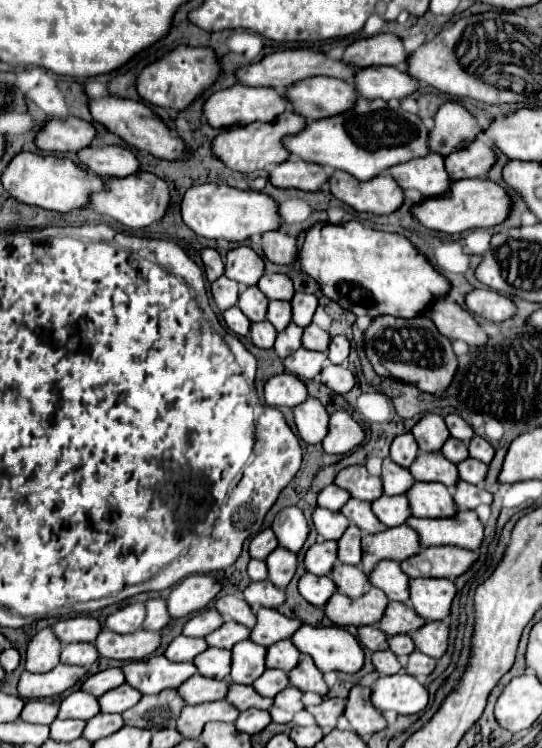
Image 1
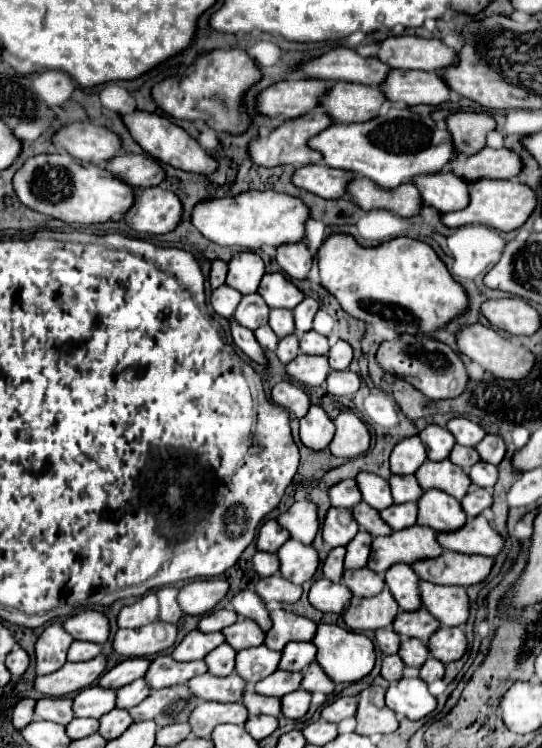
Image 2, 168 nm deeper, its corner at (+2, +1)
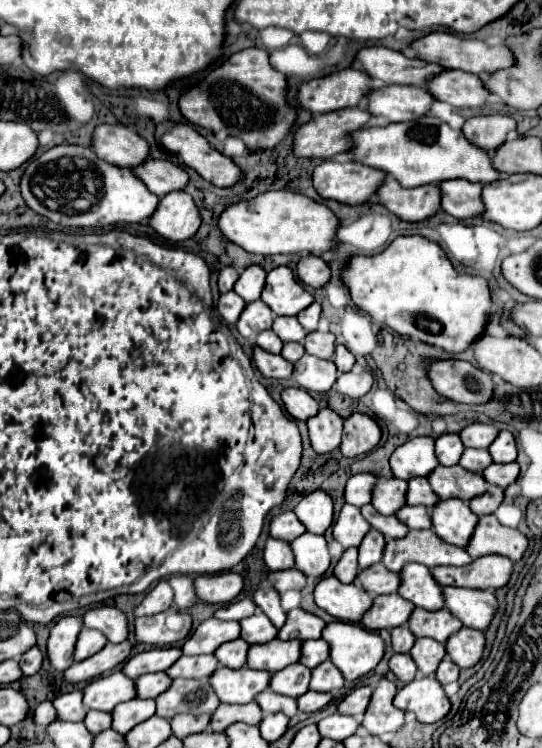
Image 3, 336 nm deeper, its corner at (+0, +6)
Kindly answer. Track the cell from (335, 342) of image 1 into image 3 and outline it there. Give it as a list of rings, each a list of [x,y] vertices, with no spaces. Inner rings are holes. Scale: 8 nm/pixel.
[[[338,344],[338,346],[336,346],[336,354],[334,354],[334,364],[338,366],[338,372],[340,372],[340,374],[342,374],[342,372],[348,372],[348,370],[352,370],[352,366],[354,366],[354,354],[352,354],[346,346]]]

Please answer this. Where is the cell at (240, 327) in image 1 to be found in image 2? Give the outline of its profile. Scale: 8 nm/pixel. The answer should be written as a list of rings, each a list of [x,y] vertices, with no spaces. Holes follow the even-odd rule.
[[[230,319],[230,327],[232,327],[232,337],[234,337],[234,343],[254,361],[258,363],[260,367],[268,367],[268,359],[266,359],[266,353],[262,351],[262,347],[258,345],[254,333],[246,327],[240,327],[234,319]]]

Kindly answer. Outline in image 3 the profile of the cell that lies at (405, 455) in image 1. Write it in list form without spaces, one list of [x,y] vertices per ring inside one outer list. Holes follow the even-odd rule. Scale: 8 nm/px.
[[[422,436],[412,438],[398,446],[390,456],[390,468],[396,478],[408,480],[416,474],[426,476],[436,468],[438,460],[434,456],[434,438]]]

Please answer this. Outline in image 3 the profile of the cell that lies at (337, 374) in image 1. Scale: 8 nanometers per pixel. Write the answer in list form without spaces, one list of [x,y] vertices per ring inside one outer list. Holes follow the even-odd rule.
[[[344,372],[338,376],[336,384],[334,384],[334,390],[344,394],[344,396],[350,396],[354,400],[358,400],[360,396],[364,396],[370,388],[372,388],[372,374],[370,372]]]

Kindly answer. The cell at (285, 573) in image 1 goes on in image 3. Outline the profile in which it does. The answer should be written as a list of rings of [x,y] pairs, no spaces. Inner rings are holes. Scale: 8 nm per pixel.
[[[304,532],[290,546],[296,558],[296,568],[308,578],[320,578],[328,570],[330,554],[324,536]]]

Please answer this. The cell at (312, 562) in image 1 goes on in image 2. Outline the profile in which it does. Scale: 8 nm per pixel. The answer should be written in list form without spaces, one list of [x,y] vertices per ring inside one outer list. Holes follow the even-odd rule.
[[[336,547],[336,549],[330,551],[330,555],[324,561],[324,569],[322,569],[326,579],[330,579],[334,583],[340,583],[342,571],[344,571],[344,555],[346,555],[344,547]]]

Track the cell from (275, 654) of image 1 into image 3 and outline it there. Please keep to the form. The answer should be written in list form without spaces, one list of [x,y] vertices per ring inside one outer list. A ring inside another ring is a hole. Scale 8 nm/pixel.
[[[308,640],[302,642],[302,656],[300,662],[308,668],[314,668],[318,664],[322,664],[324,660],[328,660],[328,642],[320,640]]]

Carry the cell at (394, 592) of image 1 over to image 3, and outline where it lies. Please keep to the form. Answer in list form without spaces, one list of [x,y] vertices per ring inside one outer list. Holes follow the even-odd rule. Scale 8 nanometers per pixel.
[[[410,562],[400,572],[400,588],[398,594],[410,600],[414,606],[426,610],[444,608],[444,598],[440,594],[440,584],[432,578],[430,568]]]

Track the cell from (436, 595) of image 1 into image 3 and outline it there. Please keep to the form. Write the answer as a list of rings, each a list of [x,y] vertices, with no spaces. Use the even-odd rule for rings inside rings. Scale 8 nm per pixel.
[[[442,586],[442,596],[446,608],[468,628],[486,630],[498,608],[492,590]]]

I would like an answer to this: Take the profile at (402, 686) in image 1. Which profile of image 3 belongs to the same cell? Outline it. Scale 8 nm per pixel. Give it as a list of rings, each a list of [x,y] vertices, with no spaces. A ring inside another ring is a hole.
[[[416,676],[398,690],[394,696],[394,706],[400,710],[410,710],[416,714],[418,722],[430,724],[448,714],[450,700],[434,676]]]

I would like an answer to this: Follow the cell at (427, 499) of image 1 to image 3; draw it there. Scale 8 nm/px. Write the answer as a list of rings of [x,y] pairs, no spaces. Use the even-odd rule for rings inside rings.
[[[440,498],[430,510],[434,532],[444,542],[464,548],[478,522],[478,516],[468,508],[468,502],[462,502],[460,498]]]

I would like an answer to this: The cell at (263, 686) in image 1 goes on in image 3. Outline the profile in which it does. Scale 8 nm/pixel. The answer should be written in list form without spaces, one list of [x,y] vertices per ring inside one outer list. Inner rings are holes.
[[[292,664],[272,674],[270,688],[276,694],[298,698],[308,690],[308,682],[310,682],[310,668],[306,668],[304,664]]]

